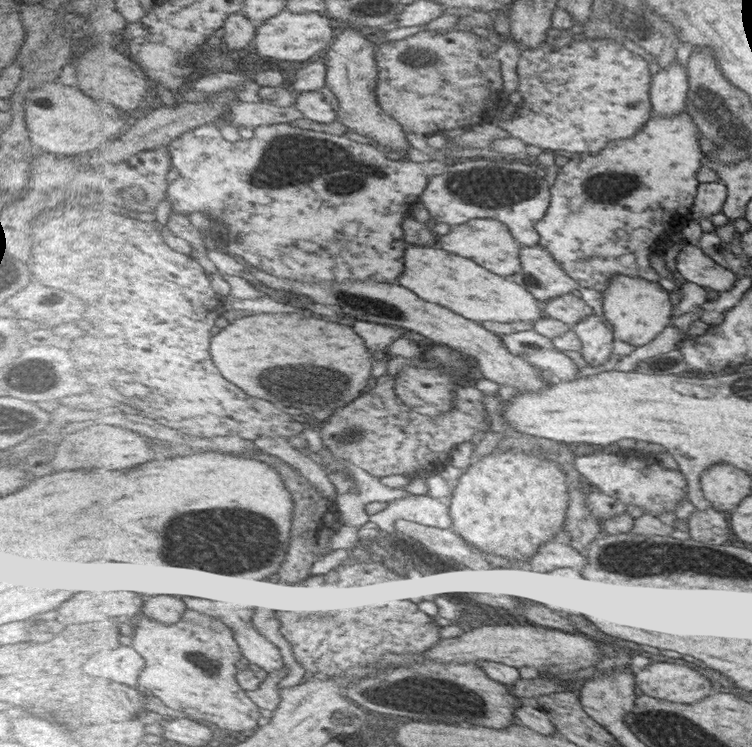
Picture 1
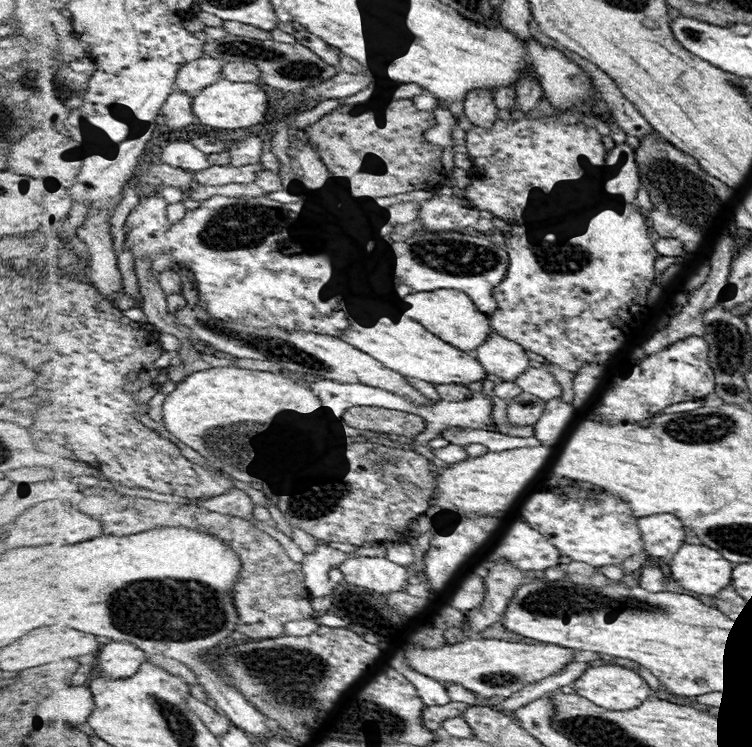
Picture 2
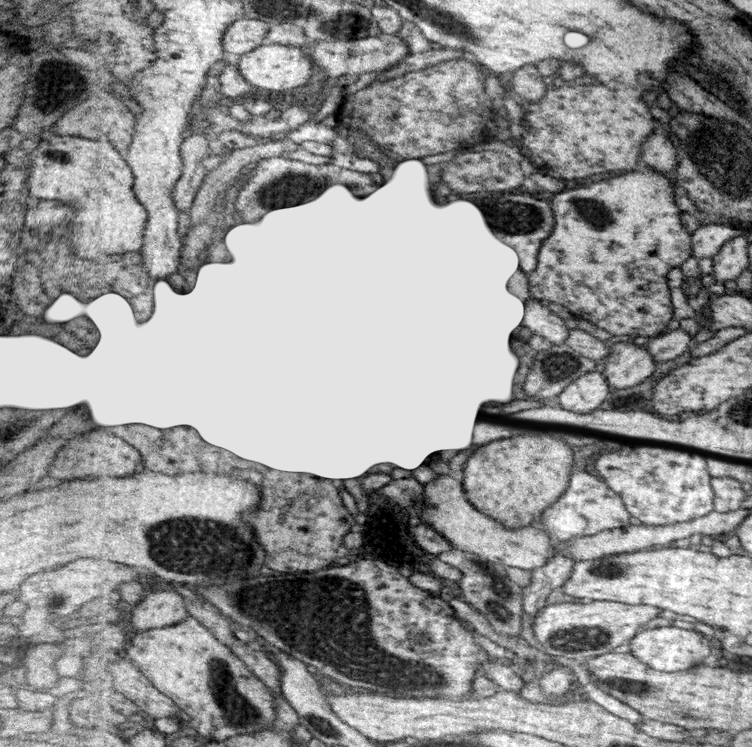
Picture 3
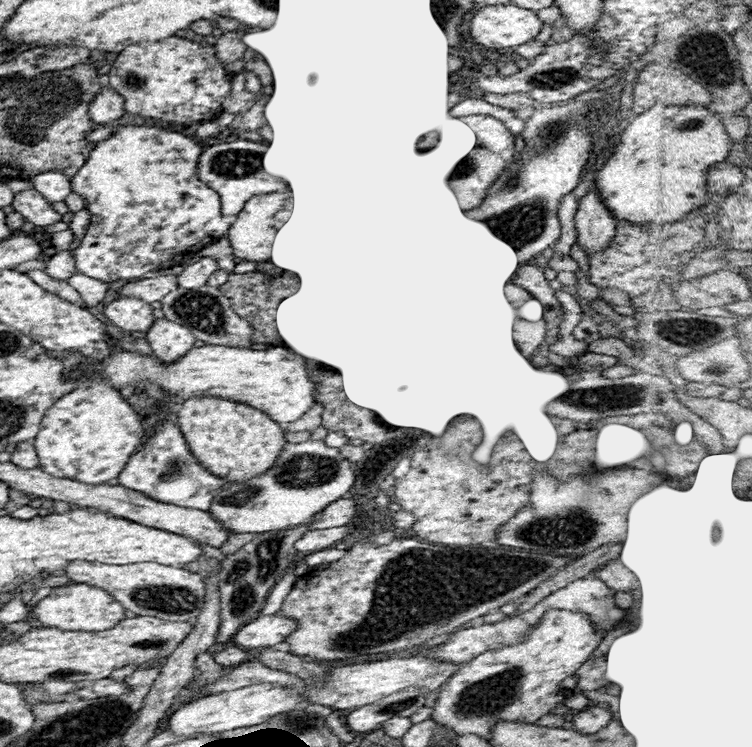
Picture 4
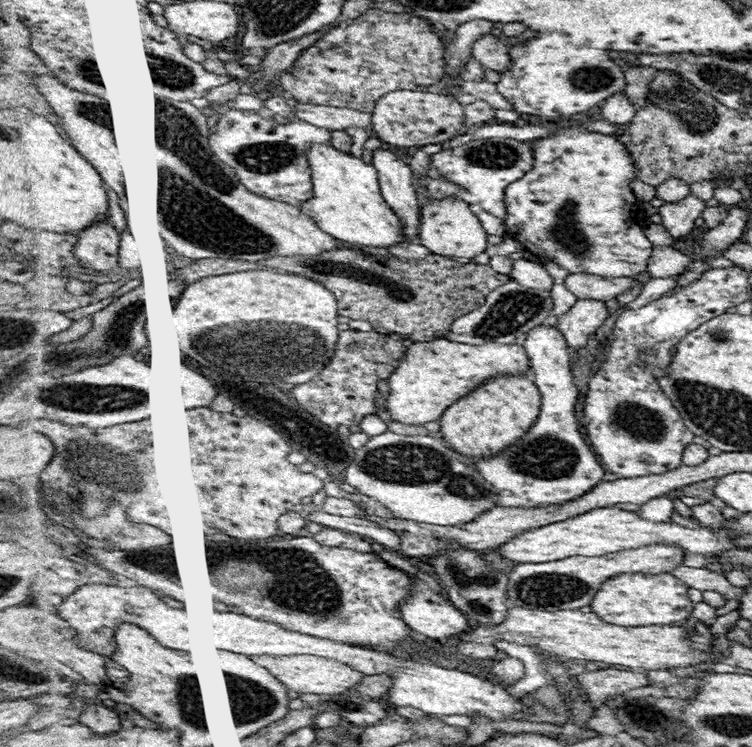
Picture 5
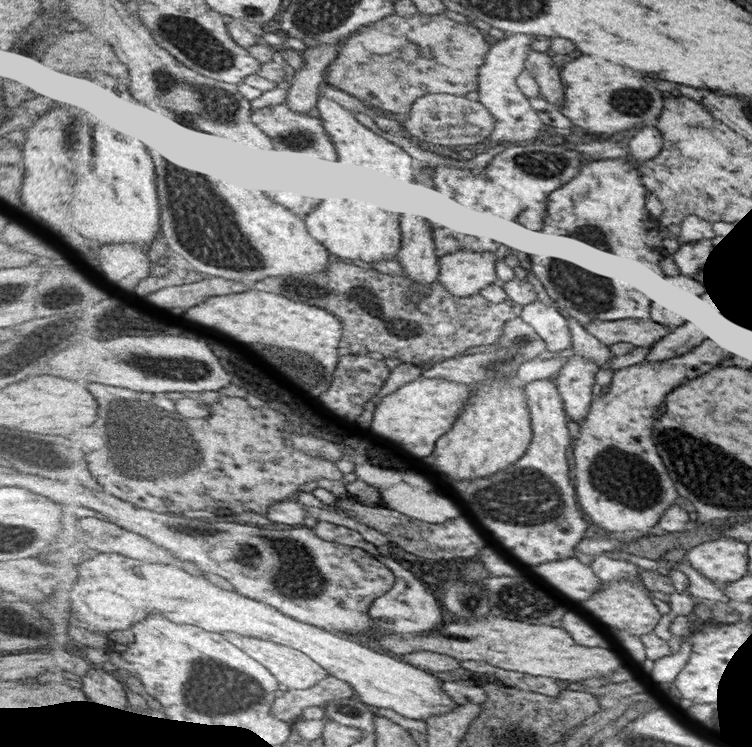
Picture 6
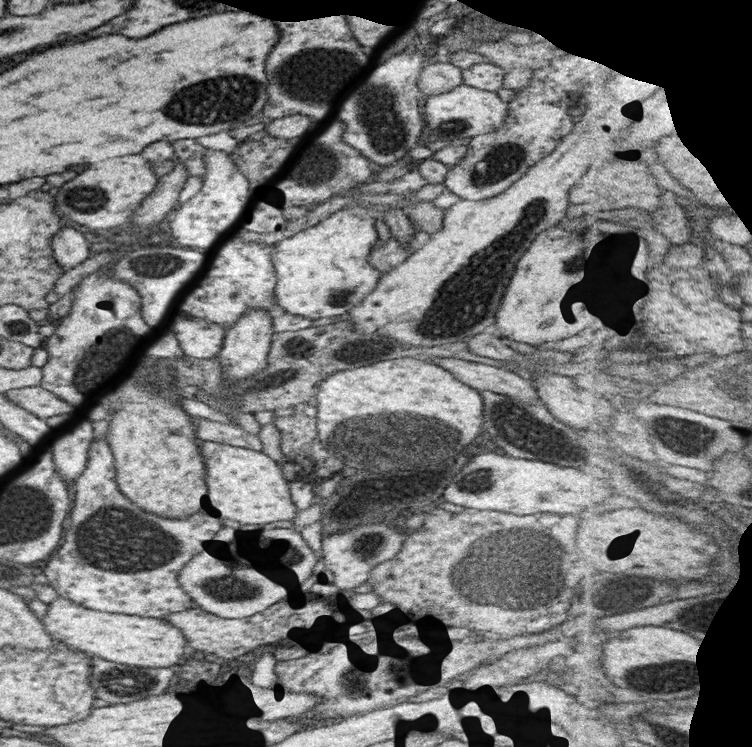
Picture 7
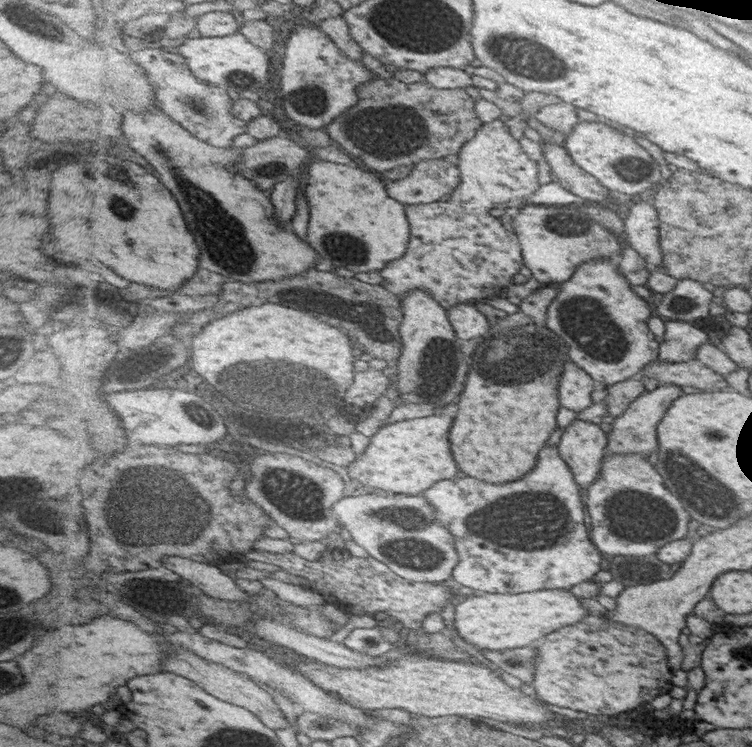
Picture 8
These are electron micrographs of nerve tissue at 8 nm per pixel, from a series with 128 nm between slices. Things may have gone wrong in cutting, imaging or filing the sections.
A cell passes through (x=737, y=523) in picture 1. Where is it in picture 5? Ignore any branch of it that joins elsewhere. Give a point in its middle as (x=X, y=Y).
(x=745, y=492)

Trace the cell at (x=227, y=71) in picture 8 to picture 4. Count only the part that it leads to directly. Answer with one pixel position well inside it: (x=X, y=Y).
(x=497, y=27)

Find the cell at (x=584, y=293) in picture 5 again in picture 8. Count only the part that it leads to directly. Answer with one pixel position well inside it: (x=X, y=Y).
(x=692, y=375)

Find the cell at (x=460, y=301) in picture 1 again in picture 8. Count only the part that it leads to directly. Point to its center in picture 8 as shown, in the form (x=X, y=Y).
(x=354, y=223)

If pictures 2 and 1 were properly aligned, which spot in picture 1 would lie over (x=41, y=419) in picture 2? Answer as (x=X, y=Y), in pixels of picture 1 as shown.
(x=89, y=349)

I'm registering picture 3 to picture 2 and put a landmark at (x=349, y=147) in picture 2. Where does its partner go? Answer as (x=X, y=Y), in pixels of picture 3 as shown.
(x=400, y=108)

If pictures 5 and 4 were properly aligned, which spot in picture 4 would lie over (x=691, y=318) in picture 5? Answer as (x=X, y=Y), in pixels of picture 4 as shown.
(x=32, y=324)

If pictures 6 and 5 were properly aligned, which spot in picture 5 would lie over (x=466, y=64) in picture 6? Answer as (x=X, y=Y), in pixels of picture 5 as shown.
(x=416, y=60)

